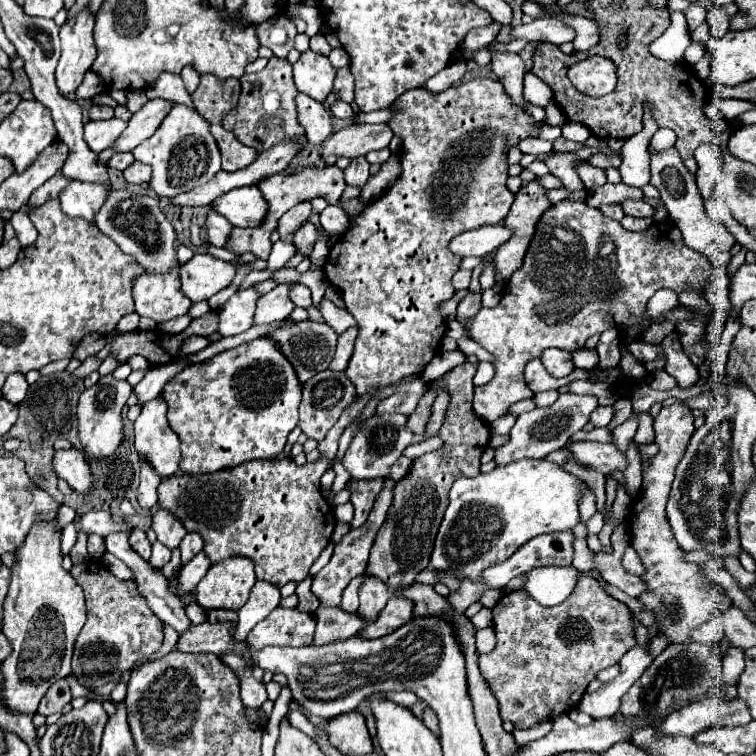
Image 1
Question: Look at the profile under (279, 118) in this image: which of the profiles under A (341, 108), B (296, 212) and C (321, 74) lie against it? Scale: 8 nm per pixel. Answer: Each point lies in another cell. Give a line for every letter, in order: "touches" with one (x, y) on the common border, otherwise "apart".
A: apart
B: apart
C: touches (293, 79)

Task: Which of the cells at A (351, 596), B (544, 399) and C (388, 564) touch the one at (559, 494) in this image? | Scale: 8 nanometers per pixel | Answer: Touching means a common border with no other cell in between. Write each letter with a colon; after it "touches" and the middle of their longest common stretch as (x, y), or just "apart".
A: apart
B: apart
C: touches (448, 496)

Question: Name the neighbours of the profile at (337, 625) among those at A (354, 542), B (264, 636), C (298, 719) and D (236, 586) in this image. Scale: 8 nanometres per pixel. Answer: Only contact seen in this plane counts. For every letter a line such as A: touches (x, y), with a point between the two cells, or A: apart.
A: touches (331, 605)
B: touches (315, 628)
C: apart
D: apart

